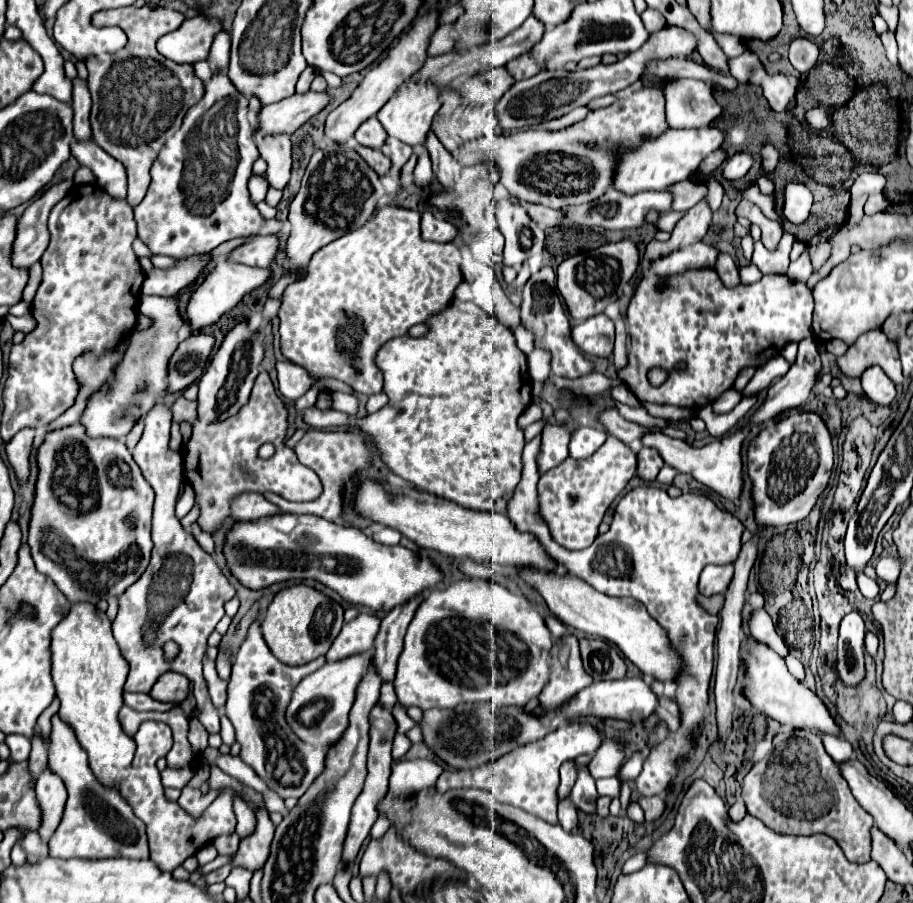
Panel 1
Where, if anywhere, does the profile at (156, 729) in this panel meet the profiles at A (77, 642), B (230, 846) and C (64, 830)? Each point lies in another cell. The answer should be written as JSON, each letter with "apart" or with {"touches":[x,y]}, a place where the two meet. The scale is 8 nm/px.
{"A":{"touches":[130,765]},"B":{"touches":[222,836]},"C":{"touches":[139,819]}}

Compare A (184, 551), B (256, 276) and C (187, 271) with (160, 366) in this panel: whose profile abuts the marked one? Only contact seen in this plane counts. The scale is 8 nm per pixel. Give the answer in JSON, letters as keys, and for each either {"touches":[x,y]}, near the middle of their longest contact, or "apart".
{"A":{"touches":[153,407]},"B":{"touches":[184,325]},"C":{"touches":[159,295]}}

